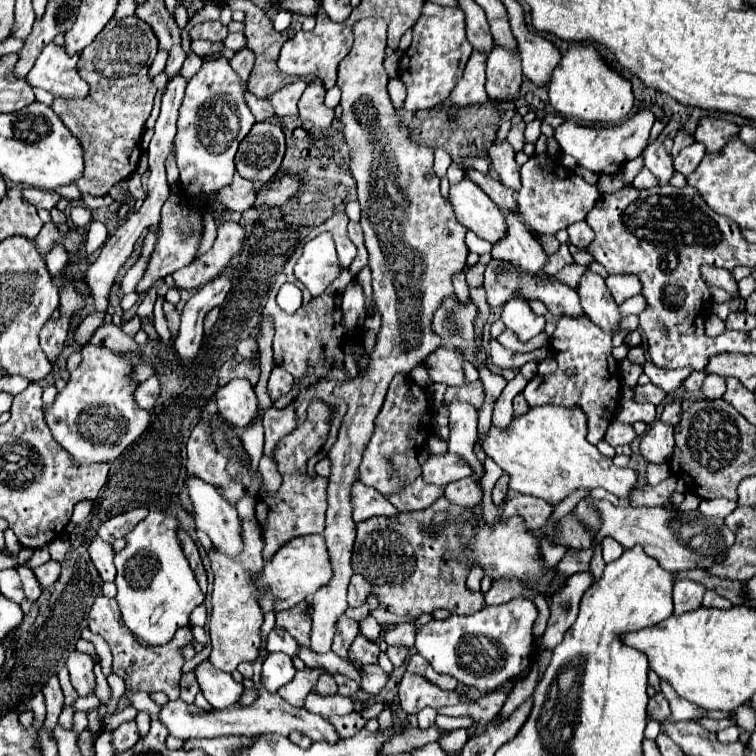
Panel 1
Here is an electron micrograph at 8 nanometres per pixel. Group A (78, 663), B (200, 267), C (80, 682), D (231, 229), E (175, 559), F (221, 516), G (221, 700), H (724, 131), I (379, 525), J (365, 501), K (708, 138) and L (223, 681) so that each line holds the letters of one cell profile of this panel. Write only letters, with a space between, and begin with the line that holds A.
A C
B D
E
F
G L
H K
I
J

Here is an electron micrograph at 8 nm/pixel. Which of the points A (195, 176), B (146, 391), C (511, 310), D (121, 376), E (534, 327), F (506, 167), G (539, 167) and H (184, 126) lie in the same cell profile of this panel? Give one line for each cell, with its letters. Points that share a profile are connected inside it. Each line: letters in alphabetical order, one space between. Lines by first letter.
A H
B
C E
D
F
G

